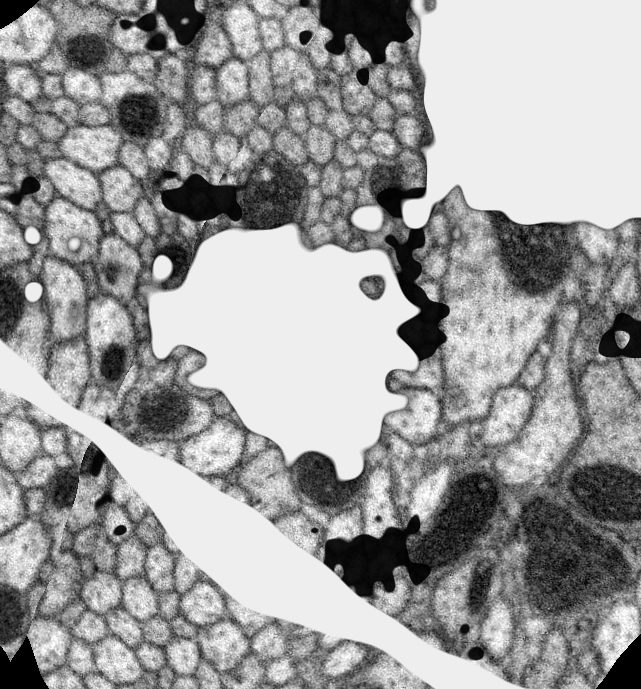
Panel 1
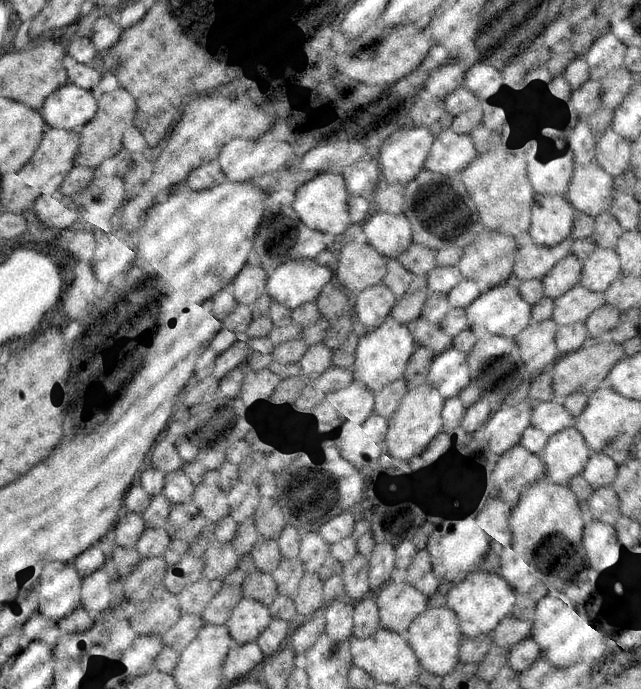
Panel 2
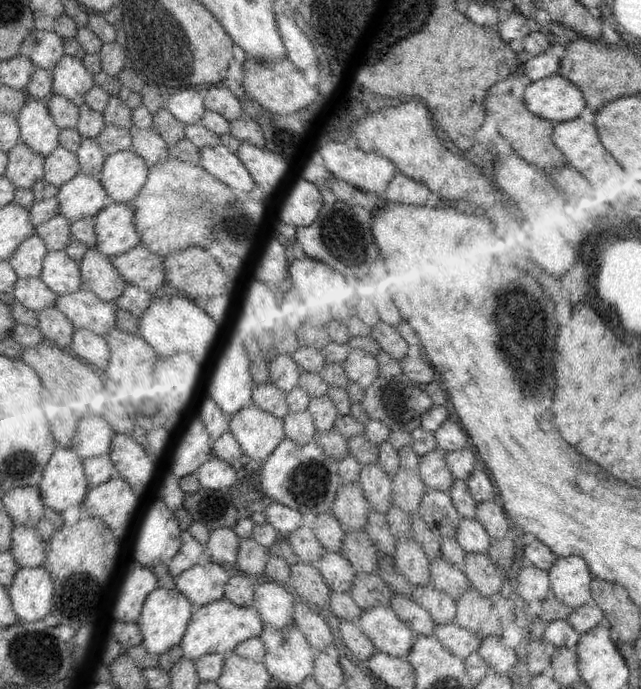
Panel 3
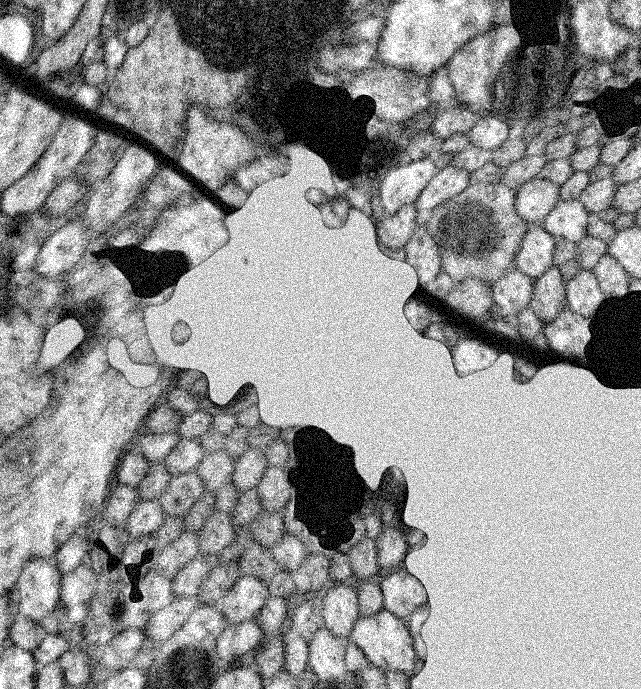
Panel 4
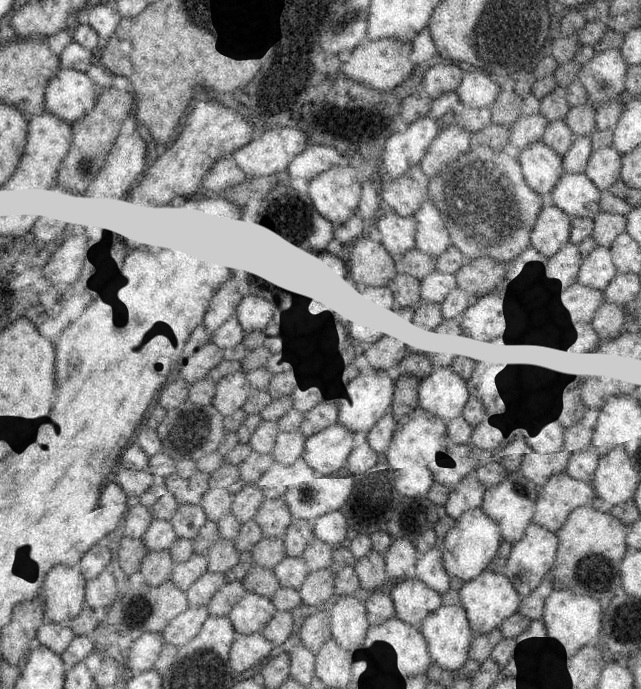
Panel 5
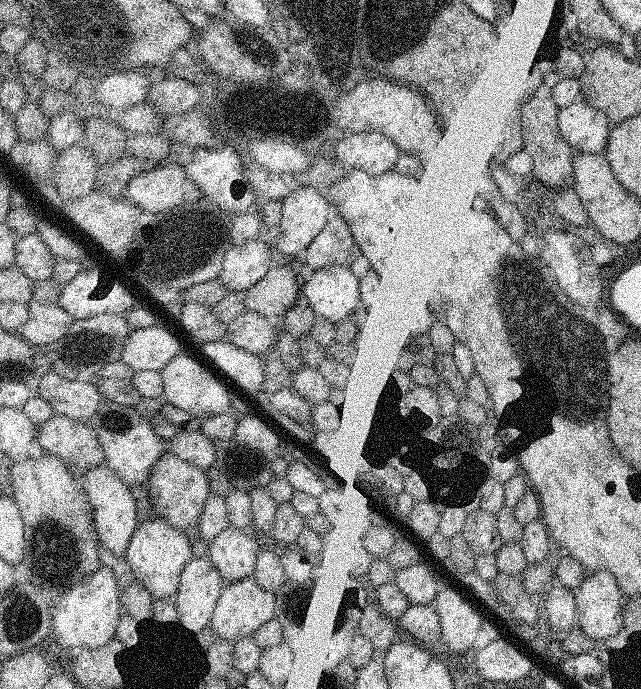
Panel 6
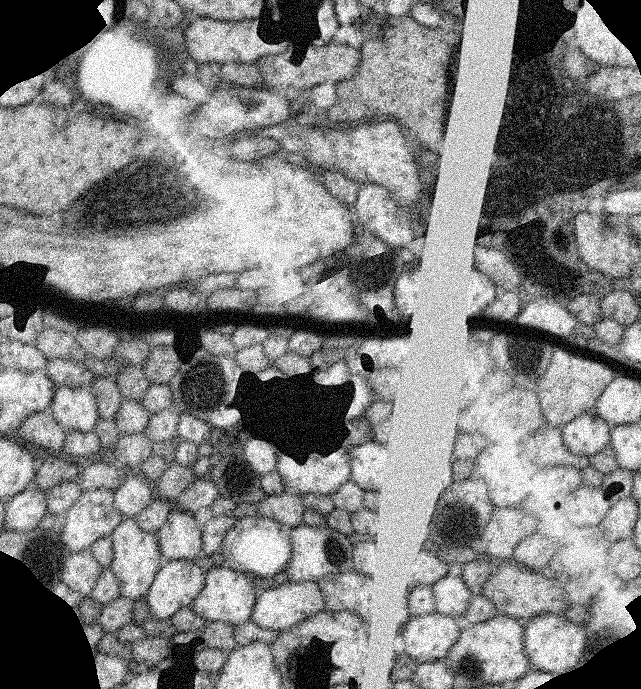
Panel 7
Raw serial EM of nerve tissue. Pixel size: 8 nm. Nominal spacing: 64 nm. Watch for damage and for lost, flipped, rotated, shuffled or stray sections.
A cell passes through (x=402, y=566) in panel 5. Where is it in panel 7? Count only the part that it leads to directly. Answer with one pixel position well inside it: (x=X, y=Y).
(x=199, y=492)

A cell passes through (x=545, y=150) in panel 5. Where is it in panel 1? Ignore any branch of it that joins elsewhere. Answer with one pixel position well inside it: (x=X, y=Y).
(x=223, y=645)

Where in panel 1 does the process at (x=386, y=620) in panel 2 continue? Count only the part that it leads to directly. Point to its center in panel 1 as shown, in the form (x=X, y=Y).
(x=121, y=189)

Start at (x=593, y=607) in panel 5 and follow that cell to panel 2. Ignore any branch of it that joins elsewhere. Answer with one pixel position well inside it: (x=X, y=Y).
(x=570, y=635)

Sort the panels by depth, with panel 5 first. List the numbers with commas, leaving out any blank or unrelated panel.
5, 4, 3, 7, 2, 6, 1

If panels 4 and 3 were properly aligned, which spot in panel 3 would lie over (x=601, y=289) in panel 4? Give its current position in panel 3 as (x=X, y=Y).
(x=40, y=270)

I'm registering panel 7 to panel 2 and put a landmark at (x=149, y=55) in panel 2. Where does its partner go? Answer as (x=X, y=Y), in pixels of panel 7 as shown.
(x=405, y=54)

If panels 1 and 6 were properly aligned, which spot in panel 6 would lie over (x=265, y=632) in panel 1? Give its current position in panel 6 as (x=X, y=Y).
(x=79, y=191)

